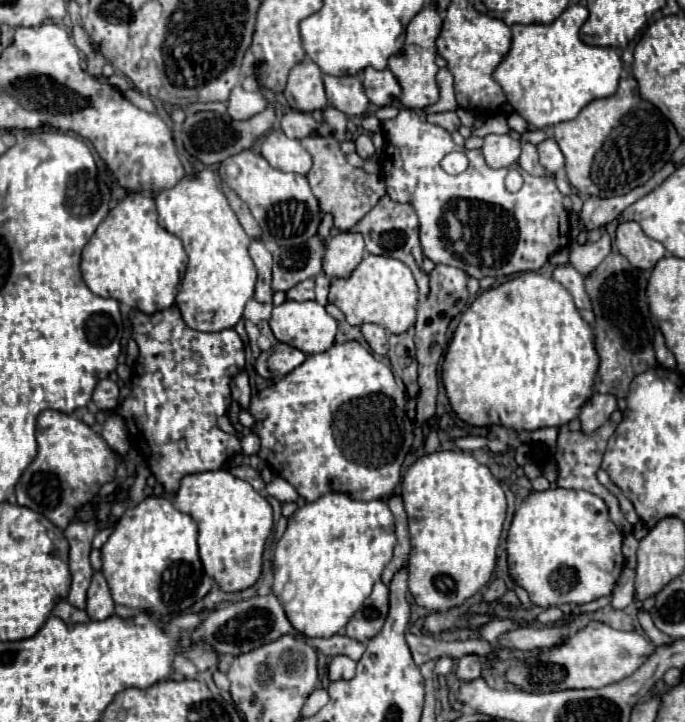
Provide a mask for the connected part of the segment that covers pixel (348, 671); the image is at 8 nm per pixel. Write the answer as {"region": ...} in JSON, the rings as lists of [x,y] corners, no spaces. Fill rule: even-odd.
{"region":[[[333,656],[327,672],[329,672],[329,682],[351,680],[355,674],[355,660],[351,660],[349,656]]]}

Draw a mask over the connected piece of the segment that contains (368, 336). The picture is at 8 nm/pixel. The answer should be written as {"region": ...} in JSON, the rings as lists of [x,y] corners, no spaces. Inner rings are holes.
{"region":[[[363,324],[361,334],[375,354],[387,354],[387,330],[377,324]]]}

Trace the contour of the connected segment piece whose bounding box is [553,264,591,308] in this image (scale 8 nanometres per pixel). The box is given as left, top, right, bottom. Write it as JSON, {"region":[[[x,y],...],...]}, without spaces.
{"region":[[[571,264],[555,266],[553,280],[557,280],[559,284],[563,284],[565,290],[569,290],[577,308],[591,308],[589,306],[589,296],[585,294],[585,286],[583,286],[583,276]]]}

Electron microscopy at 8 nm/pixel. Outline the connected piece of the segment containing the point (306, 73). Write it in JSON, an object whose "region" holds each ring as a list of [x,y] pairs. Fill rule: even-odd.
{"region":[[[305,60],[291,70],[285,94],[295,100],[295,108],[301,112],[325,110],[329,106],[325,98],[321,70],[311,60]]]}

